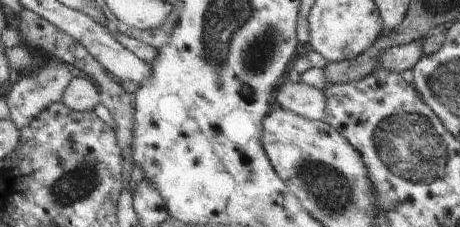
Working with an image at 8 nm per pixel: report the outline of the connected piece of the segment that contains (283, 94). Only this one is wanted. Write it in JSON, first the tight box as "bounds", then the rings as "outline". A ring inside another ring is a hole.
{"bounds":[276,79,328,121],"outline":[[[283,79],[276,92],[277,102],[282,109],[312,121],[324,121],[328,117],[326,91],[302,82],[290,83]]]}

